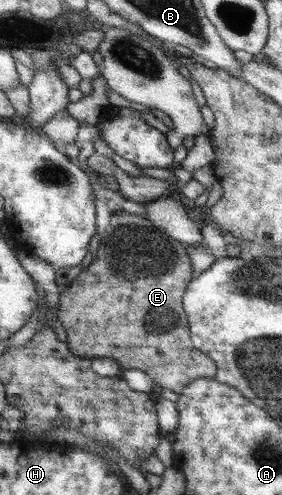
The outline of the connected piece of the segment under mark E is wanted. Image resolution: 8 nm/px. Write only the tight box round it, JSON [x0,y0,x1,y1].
[58,213,218,394]

